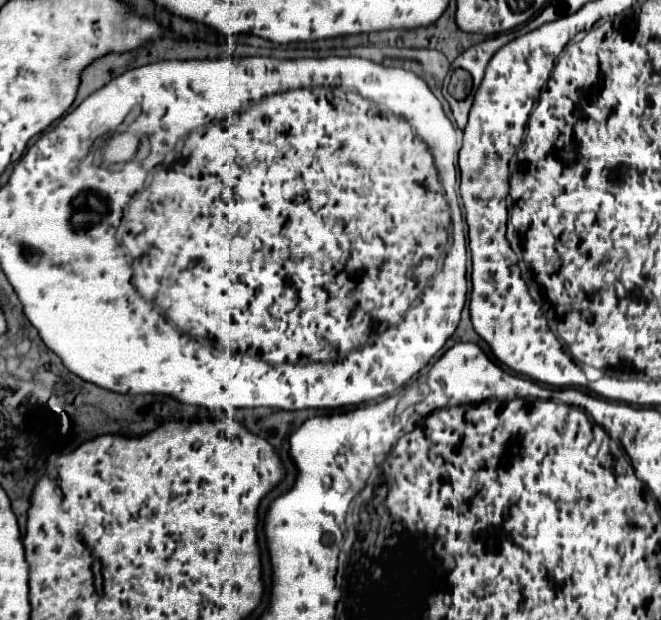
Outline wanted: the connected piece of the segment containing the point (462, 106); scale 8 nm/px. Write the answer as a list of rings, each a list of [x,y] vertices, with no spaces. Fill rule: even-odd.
[[[447,98],[449,100],[449,106],[451,106],[451,112],[453,112],[453,118],[455,118],[455,122],[457,122],[457,126],[459,128],[465,128],[465,124],[467,124],[467,114],[469,114],[469,108],[471,108],[471,100],[467,98],[467,100],[463,100],[463,102],[457,102],[457,100],[453,100],[453,98]]]

